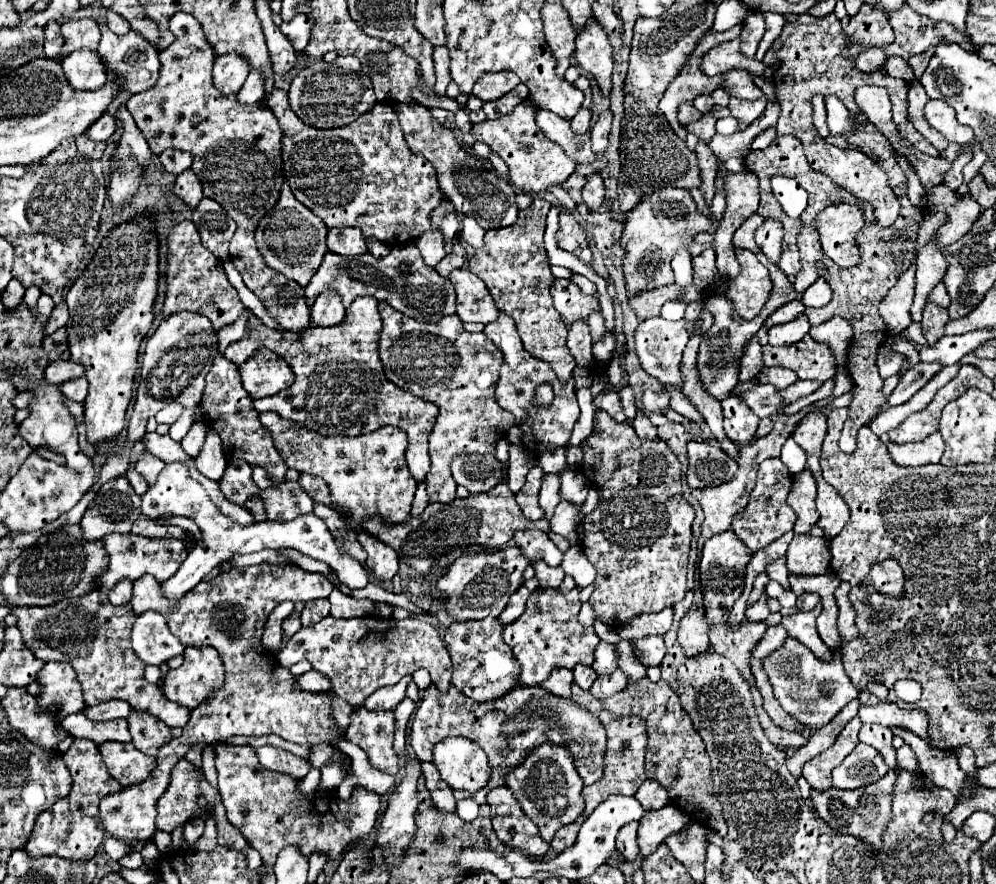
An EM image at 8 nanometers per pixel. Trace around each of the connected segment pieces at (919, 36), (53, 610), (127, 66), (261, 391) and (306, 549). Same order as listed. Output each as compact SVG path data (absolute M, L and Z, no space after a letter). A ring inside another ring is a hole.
M904 6L898 12L892 12L888 16L890 26L894 28L894 42L890 46L884 46L882 50L886 56L900 56L908 60L914 54L920 54L928 50L930 46L938 44L940 38L946 38L948 42L956 42L968 52L974 50L970 38L964 38L954 26L948 22L932 22L928 16L916 14L910 6Z
M96 588L74 600L56 602L51 606L12 608L12 614L17 618L17 627L26 646L32 650L36 658L44 662L58 660L58 662L72 664L82 684L86 706L96 706L106 700L124 700L134 710L150 712L162 722L166 722L168 726L186 726L190 718L190 710L164 698L158 684L150 684L144 678L146 664L134 656L134 650L130 646L130 628L136 618L130 604L114 606L110 604L108 594ZM64 634L86 636L88 642L82 644L82 640L76 638L80 646L72 650L68 646L70 638L68 640L62 638Z
M100 24L100 32L102 32L102 40L98 46L98 54L102 64L106 66L110 78L122 78L122 90L136 94L142 90L148 90L154 86L154 82L158 80L158 70L160 70L160 62L158 62L158 50L140 36L140 32L130 30L126 36L122 36L118 40L116 34L112 34L112 30L108 28L108 24Z
M260 350L256 352L242 368L242 386L252 398L264 398L274 396L290 382L294 382L294 374L290 366L274 352Z
M168 464L154 486L148 488L148 492L142 496L142 514L148 518L158 518L162 514L184 514L188 518L192 518L198 528L202 530L202 538L204 542L198 544L188 558L184 560L184 564L180 566L180 570L162 584L162 594L168 600L178 600L182 598L188 590L192 590L214 566L218 566L220 562L230 560L230 556L234 552L246 554L246 552L258 552L262 548L294 548L314 560L326 562L328 566L332 566L338 572L338 578L350 586L350 588L364 588L368 584L368 574L366 570L350 556L342 556L336 548L336 542L332 538L332 534L328 532L326 524L316 516L316 514L304 514L302 518L294 518L290 522L256 522L252 526L240 526L236 522L232 522L230 518L222 516L220 510L214 506L214 502L208 498L208 494L204 492L204 488L192 480L188 476L188 470L182 464Z

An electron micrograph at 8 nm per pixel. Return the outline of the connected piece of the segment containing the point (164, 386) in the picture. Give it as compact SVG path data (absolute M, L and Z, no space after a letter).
M180 312L170 316L166 322L162 322L156 332L146 340L146 350L142 354L142 370L140 370L140 386L136 392L136 402L134 402L134 410L130 416L130 424L128 424L128 440L140 440L144 436L144 428L146 428L146 420L150 416L154 416L158 410L162 410L166 404L170 402L178 402L184 408L196 406L202 400L202 390L204 390L204 376L208 374L208 368L212 366L212 350L216 350L218 346L218 336L210 324L208 318L200 316L200 314L192 314L192 312Z

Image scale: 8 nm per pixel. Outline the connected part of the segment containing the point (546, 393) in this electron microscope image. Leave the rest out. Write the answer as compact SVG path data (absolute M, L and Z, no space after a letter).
M542 384L542 386L540 386L540 396L536 394L536 398L538 398L538 400L534 400L534 406L550 406L550 402L554 400L554 390L552 390L552 386Z

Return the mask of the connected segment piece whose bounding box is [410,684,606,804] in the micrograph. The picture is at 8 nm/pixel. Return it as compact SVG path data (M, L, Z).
M434 684L424 692L424 698L416 710L410 744L414 744L414 752L418 758L424 758L430 744L438 742L444 736L444 728L452 728L452 734L468 736L478 742L488 756L492 774L488 786L470 794L466 790L454 790L456 802L464 798L472 798L478 804L486 802L486 794L504 784L504 776L518 764L524 762L530 750L534 750L544 740L554 740L554 744L566 744L574 756L576 770L584 782L584 786L594 784L602 776L604 766L604 750L606 750L606 732L600 724L598 716L580 708L576 702L558 698L546 692L540 686L516 686L510 694L496 698L494 702L474 702L472 698L462 696L462 692L450 684L450 690L442 694Z

